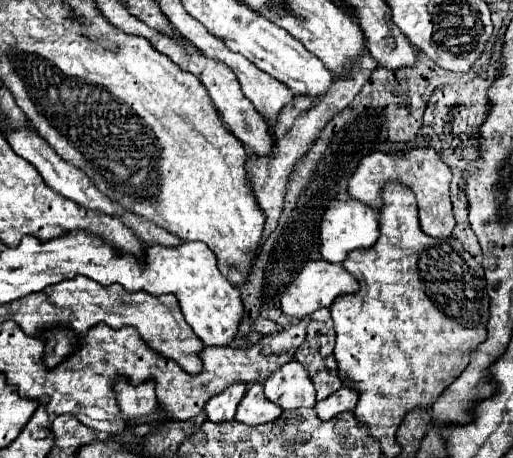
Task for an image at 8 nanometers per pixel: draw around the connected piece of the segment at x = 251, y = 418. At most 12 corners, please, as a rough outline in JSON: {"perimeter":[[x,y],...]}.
{"perimeter":[[255,382],[239,402],[235,420],[257,426],[283,410],[267,402]]}

